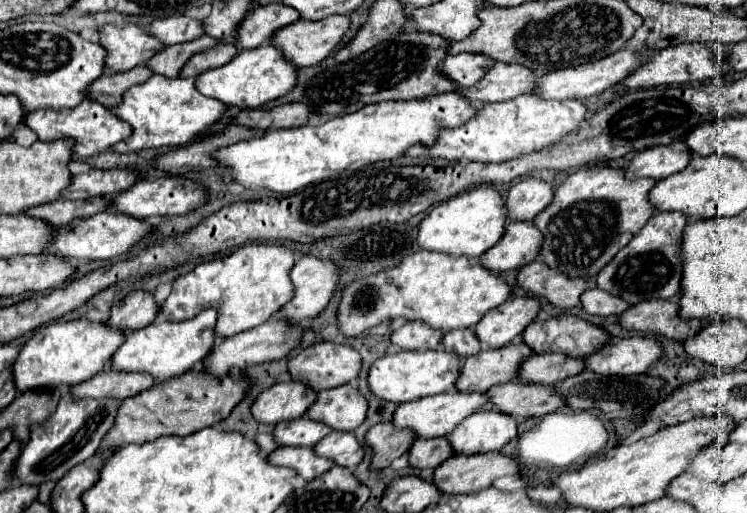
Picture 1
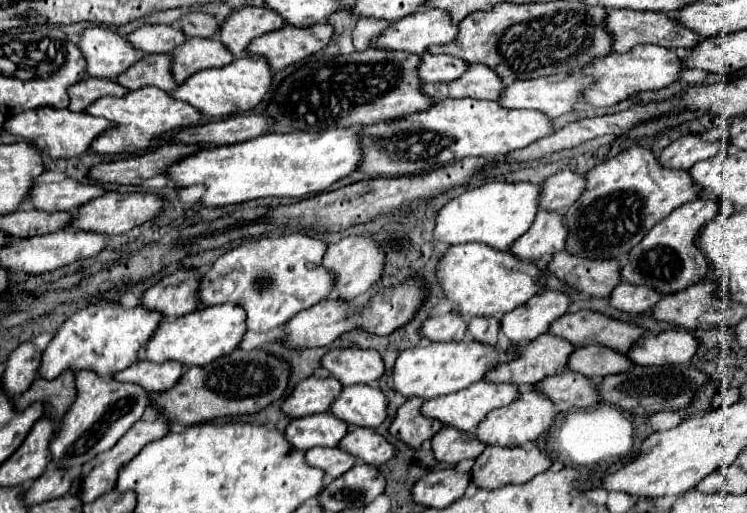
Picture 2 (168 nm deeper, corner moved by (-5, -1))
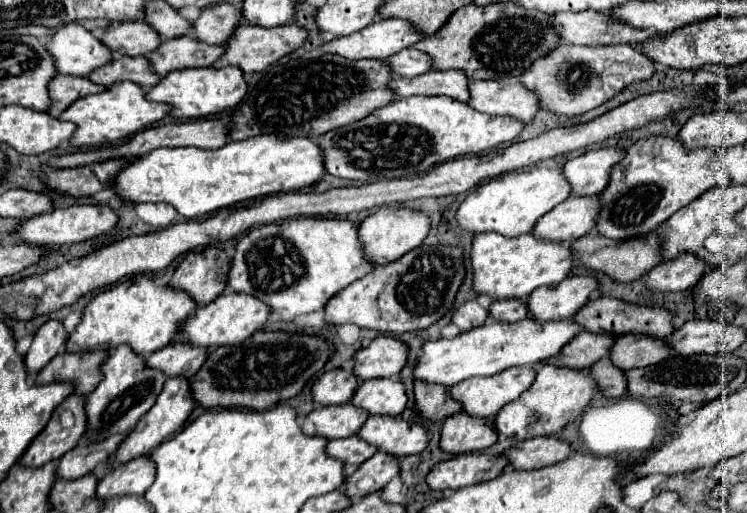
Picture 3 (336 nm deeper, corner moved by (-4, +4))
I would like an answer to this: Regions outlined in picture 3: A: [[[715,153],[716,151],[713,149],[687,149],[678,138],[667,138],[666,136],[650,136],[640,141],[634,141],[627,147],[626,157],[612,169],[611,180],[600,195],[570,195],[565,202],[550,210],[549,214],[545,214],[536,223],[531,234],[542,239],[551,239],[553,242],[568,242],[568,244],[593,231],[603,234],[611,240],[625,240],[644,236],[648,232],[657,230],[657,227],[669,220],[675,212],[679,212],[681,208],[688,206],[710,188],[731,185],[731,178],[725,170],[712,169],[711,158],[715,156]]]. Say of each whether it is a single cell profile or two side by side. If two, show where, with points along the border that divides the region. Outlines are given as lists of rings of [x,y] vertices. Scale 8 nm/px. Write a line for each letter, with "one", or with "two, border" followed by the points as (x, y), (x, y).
A: two, border (599, 195), (600, 211), (596, 219), (595, 230)

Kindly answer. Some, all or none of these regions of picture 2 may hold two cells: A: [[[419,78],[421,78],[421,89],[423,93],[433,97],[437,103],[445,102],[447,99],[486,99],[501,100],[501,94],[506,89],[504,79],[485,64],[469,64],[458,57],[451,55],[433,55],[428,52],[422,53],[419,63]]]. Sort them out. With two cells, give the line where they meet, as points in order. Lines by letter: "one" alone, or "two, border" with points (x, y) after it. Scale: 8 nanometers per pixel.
A: two, border (470, 64), (467, 70), (458, 78), (449, 82), (422, 82)

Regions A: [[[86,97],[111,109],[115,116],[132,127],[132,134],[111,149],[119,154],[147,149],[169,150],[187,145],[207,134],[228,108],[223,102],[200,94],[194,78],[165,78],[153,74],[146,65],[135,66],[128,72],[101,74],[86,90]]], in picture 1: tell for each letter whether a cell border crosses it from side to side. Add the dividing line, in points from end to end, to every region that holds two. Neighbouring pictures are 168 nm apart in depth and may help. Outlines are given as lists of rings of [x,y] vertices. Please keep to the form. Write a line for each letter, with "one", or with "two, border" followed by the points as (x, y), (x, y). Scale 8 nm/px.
A: two, border (153, 75), (146, 81), (132, 85), (122, 95), (119, 102), (110, 108)

